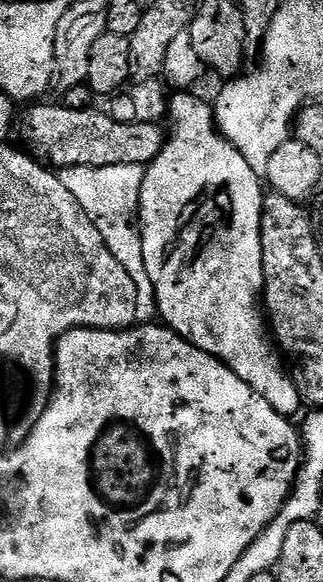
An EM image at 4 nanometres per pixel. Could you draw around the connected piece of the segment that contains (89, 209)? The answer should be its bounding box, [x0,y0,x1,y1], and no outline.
[59,165,158,323]

